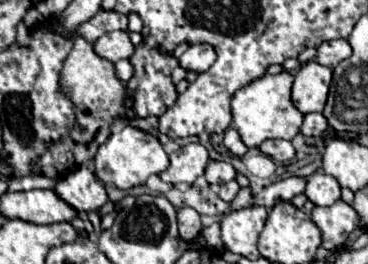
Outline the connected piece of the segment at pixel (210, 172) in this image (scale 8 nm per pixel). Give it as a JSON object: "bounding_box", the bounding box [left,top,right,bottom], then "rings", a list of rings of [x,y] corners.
{"bounding_box":[205,160,235,184],"rings":[[[209,160],[207,168],[205,168],[205,180],[209,184],[223,184],[223,182],[229,182],[235,178],[235,168],[227,162],[215,162],[215,160]]]}

